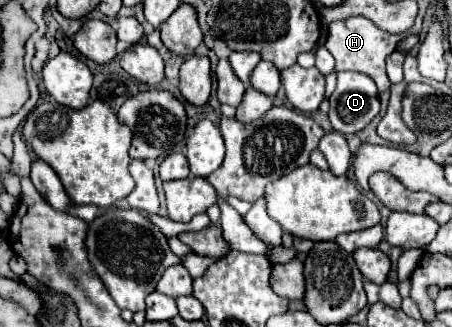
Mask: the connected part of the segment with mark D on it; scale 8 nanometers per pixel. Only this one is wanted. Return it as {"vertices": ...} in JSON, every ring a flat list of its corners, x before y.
{"vertices":[[340,71,336,91,330,97,330,123,338,133,364,129,380,111,376,83,356,71]]}

